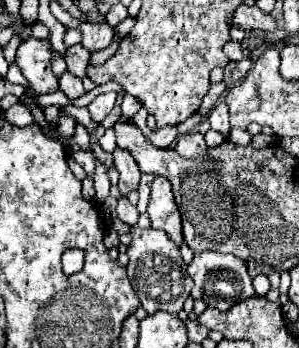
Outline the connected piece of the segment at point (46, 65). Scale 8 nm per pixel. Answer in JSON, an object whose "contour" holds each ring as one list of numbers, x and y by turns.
{"contour":[[36,37,22,41,16,51,16,65,36,93,58,91,58,79,54,77,50,67,50,51,52,45]]}

